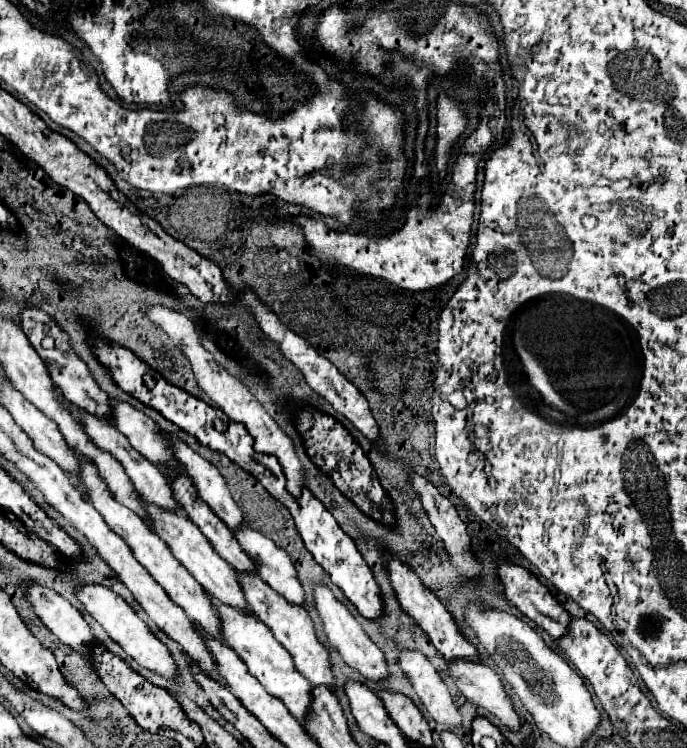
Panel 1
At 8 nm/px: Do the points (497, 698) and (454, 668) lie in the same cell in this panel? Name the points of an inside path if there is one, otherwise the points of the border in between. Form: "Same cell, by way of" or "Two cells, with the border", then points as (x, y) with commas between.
Same cell, by way of (489, 689)

